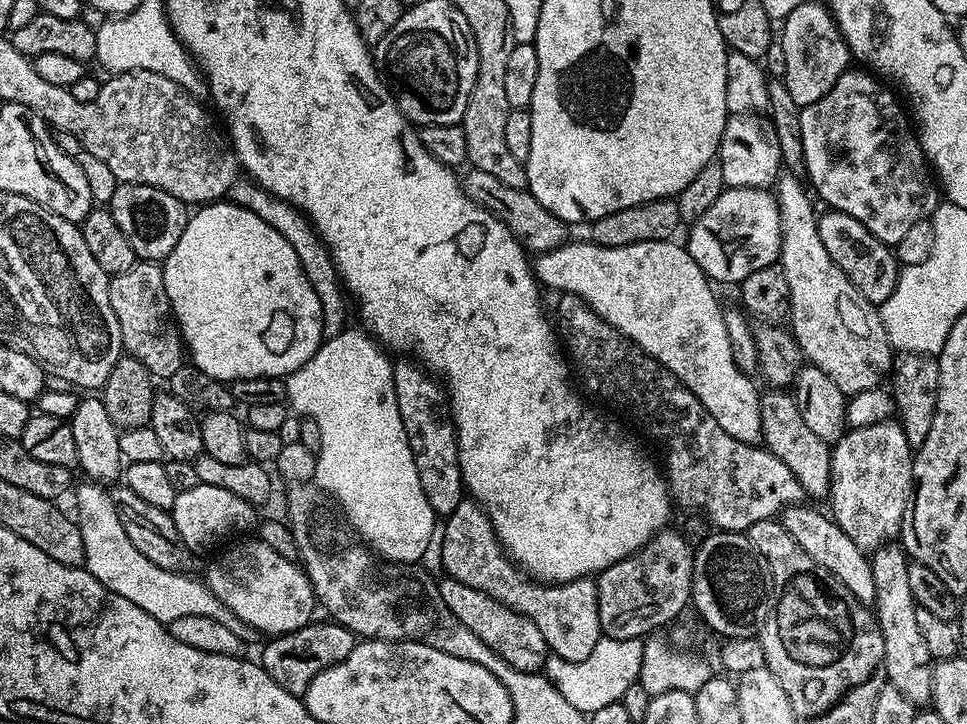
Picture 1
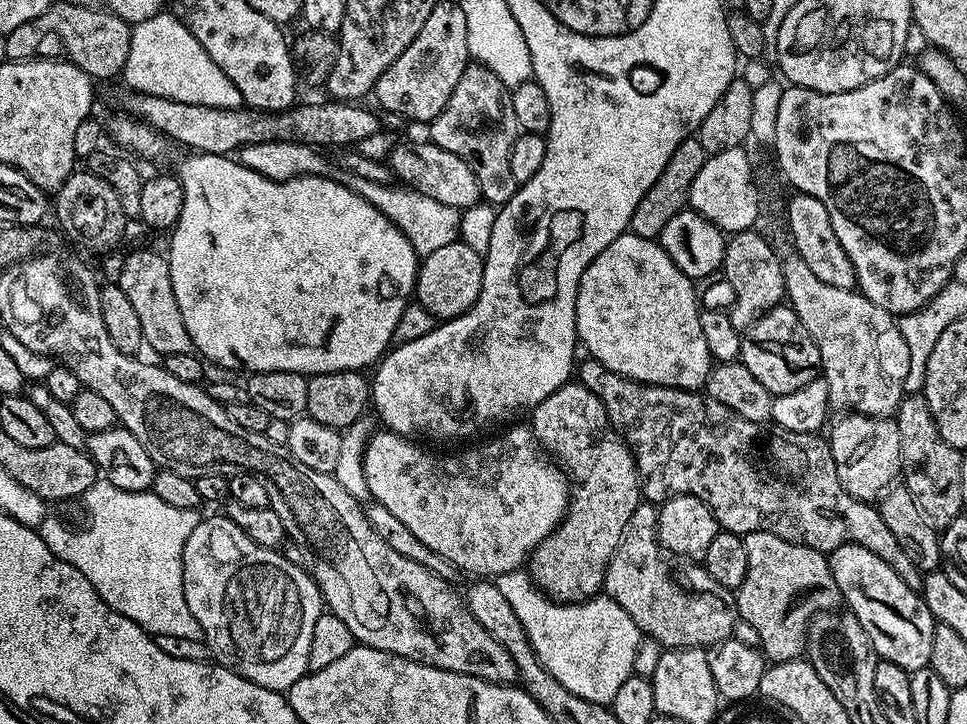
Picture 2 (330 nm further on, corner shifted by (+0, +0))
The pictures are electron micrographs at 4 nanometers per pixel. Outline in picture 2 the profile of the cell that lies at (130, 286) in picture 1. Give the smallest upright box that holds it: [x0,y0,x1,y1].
[118,252,193,357]

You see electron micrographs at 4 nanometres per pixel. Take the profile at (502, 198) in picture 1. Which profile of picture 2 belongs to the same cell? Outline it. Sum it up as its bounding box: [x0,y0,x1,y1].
[387,142,481,210]

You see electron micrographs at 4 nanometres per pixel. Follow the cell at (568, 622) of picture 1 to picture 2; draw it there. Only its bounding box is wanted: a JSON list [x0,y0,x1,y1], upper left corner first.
[526,382,642,604]

